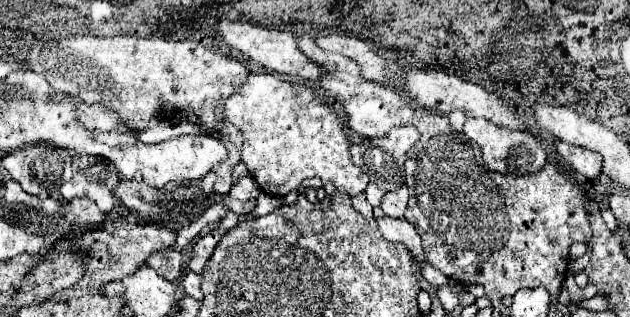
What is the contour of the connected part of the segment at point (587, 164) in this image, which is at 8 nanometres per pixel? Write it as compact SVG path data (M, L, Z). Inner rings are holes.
M559 145L557 147L559 155L569 161L573 171L581 173L587 179L595 179L601 173L601 155L593 153L583 147L573 147L573 145Z

